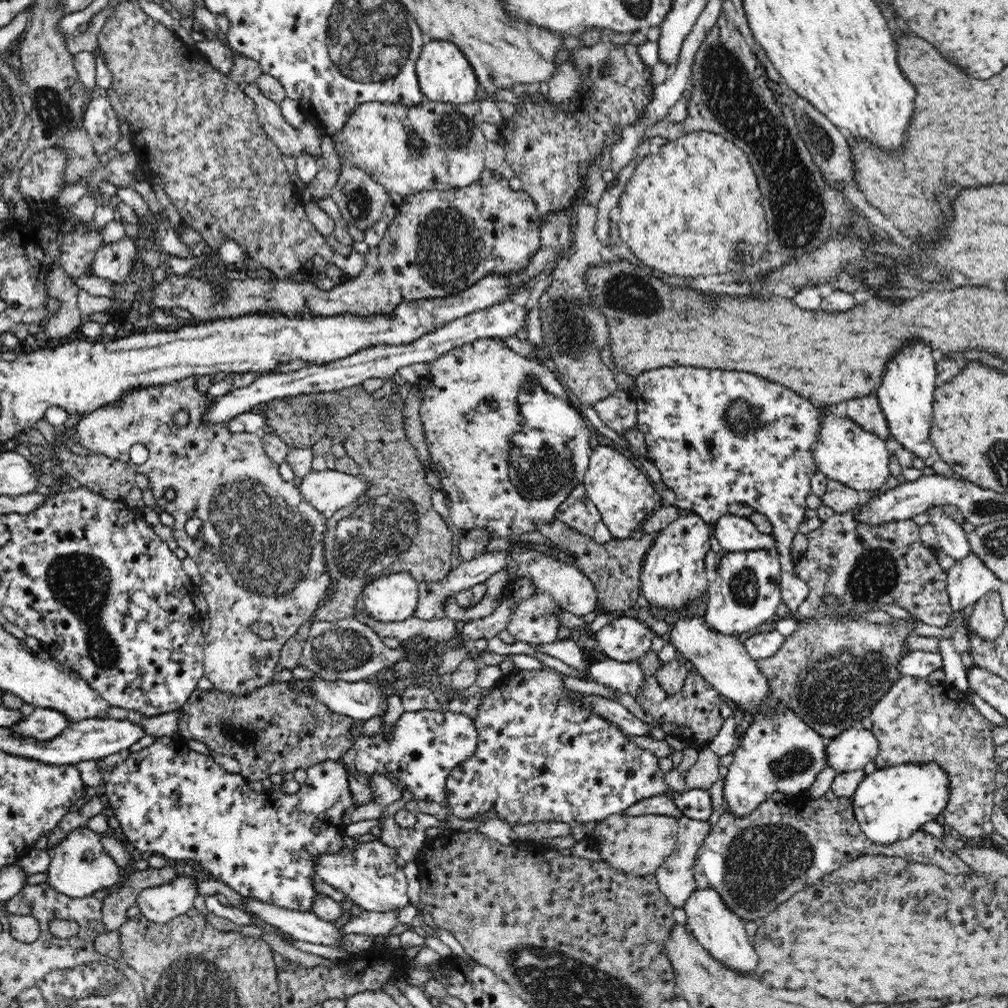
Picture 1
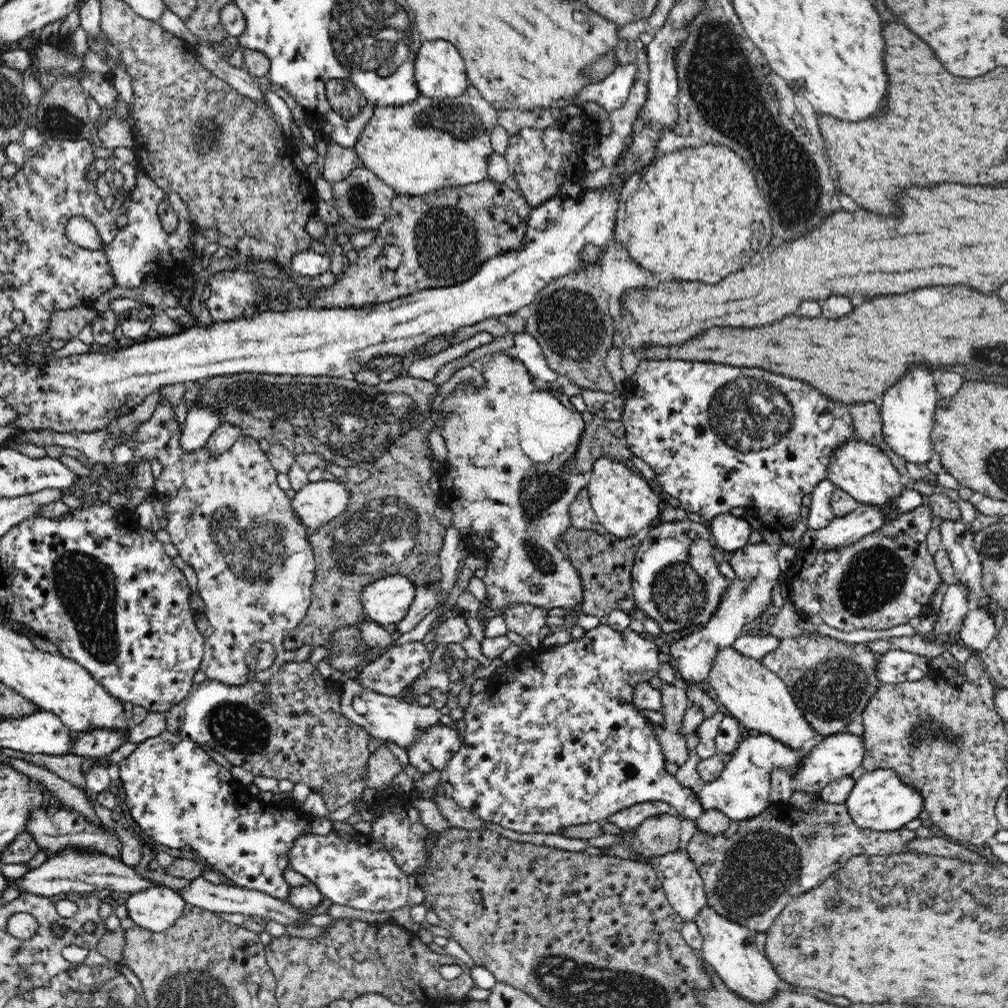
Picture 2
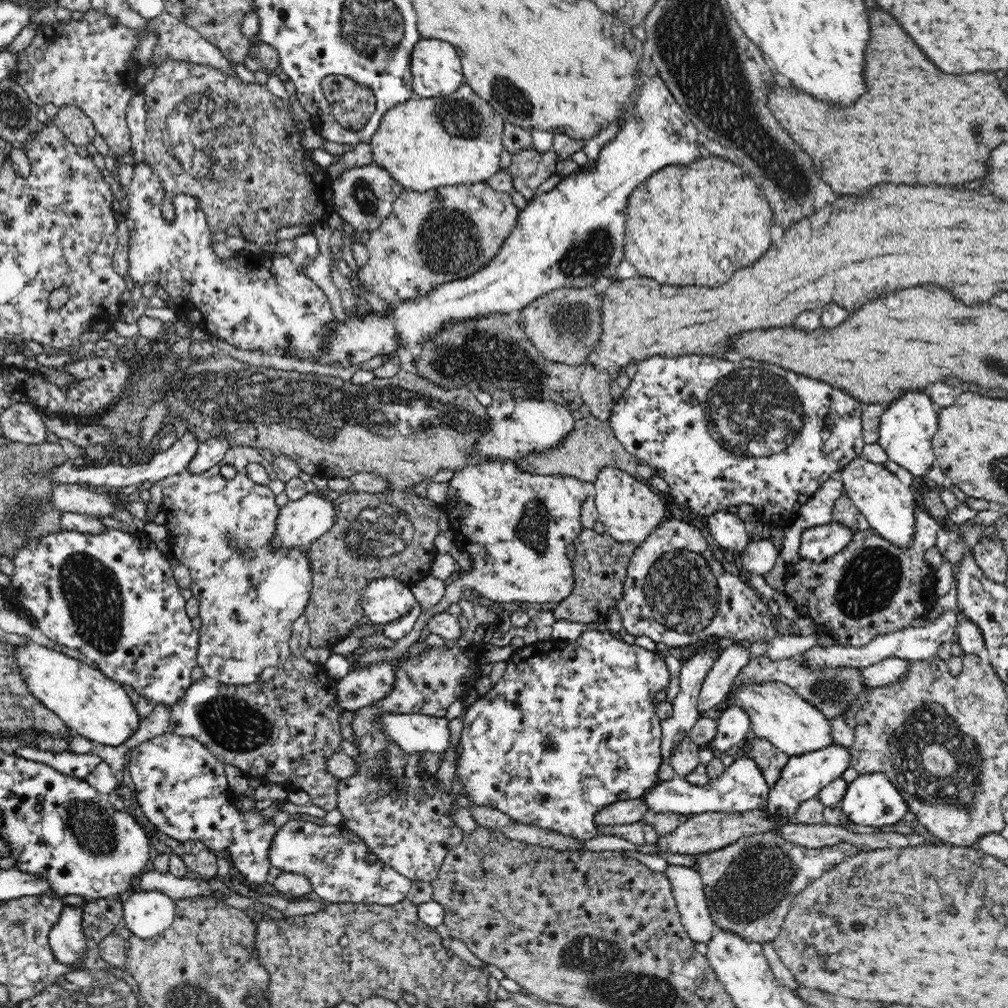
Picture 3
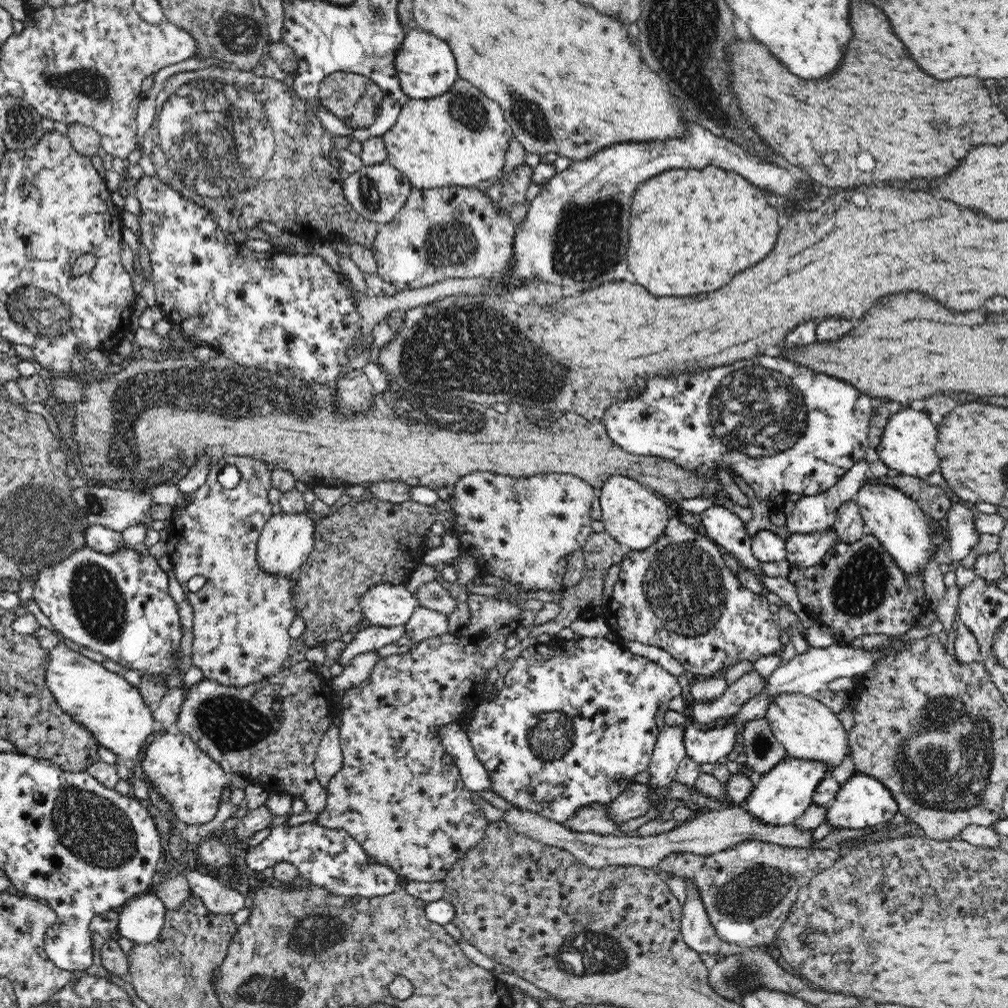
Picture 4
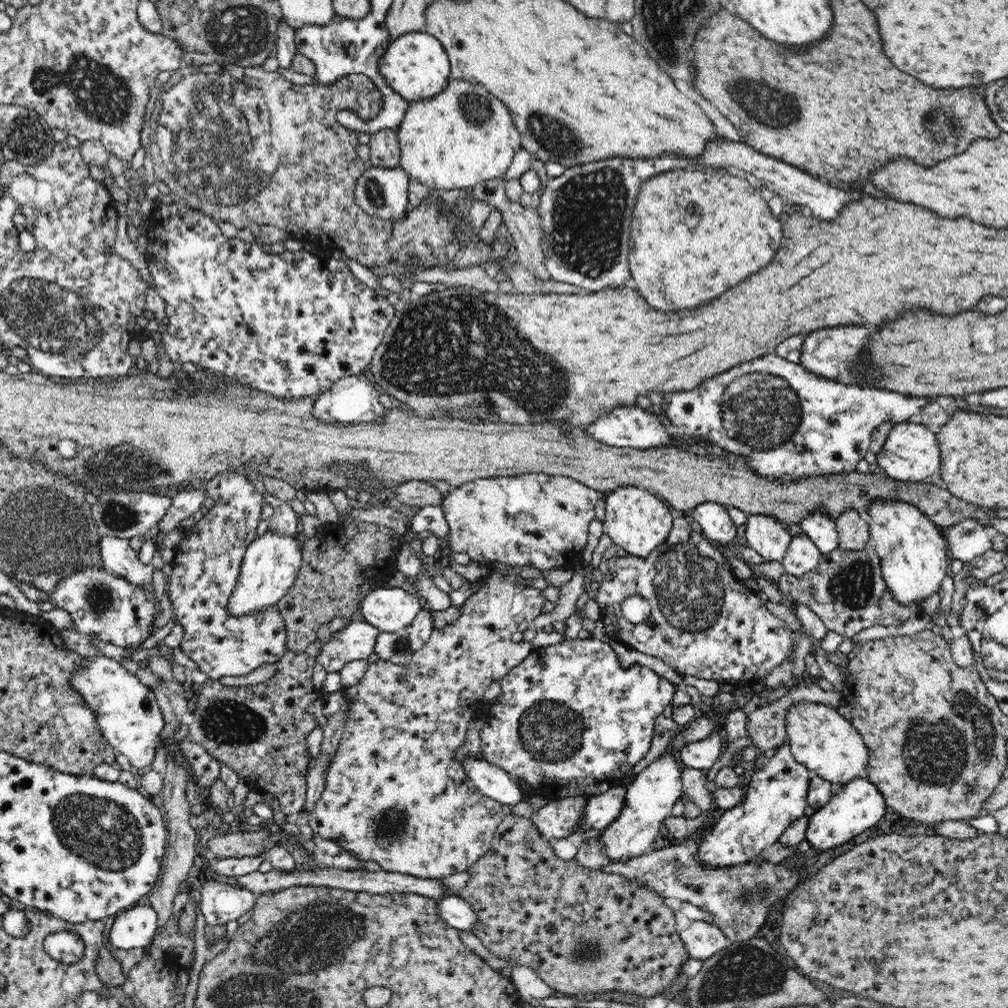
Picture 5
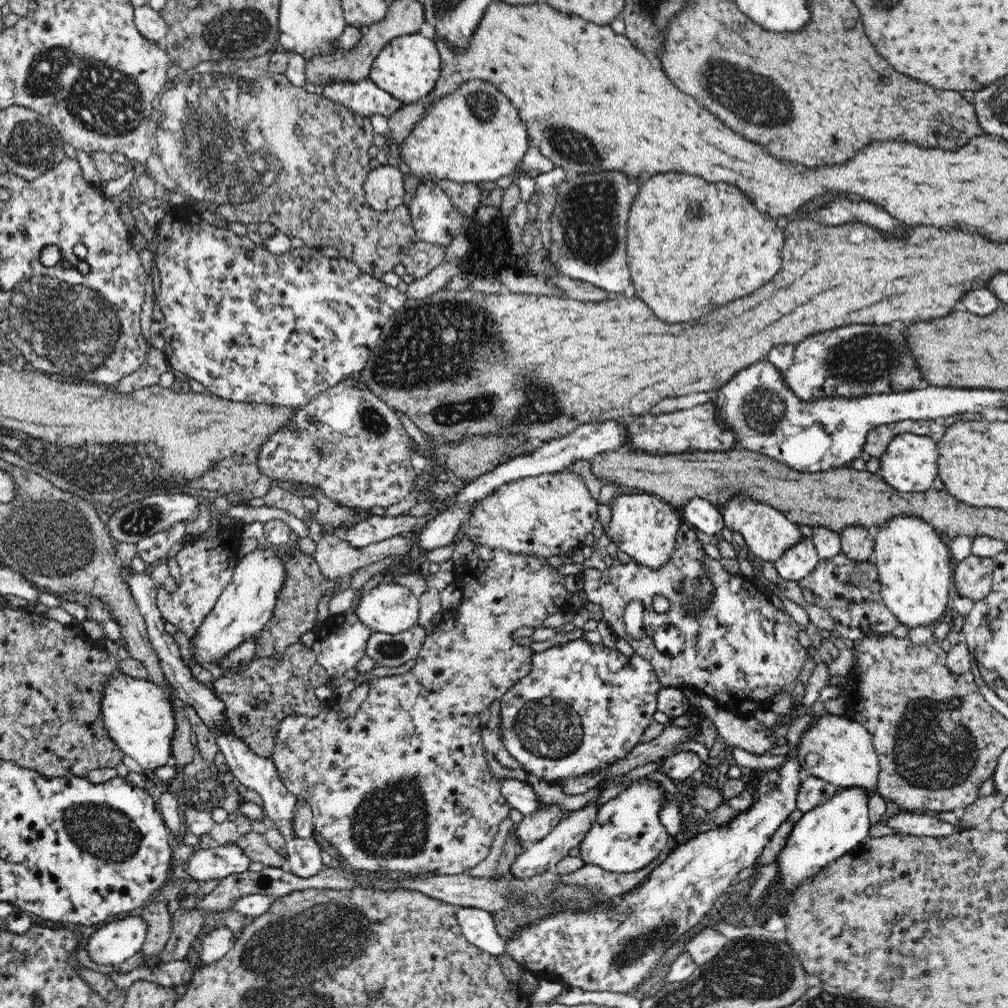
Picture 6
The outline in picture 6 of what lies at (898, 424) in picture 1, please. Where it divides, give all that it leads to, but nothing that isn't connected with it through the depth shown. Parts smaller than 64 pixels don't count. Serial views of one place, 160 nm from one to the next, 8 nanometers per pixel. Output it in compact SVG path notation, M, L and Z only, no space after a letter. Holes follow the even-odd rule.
M912 433L896 435L888 444L886 452L879 459L878 474L896 490L903 493L924 492L933 489L934 480L939 477L937 442L928 436Z

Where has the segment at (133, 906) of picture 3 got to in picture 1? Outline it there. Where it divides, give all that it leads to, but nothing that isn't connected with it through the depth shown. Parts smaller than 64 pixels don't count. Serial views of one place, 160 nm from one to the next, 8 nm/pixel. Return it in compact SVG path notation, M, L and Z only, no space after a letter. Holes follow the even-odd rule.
M181 873L172 882L142 888L138 892L136 905L140 914L158 925L166 924L174 917L186 914L196 898L196 882L190 874Z

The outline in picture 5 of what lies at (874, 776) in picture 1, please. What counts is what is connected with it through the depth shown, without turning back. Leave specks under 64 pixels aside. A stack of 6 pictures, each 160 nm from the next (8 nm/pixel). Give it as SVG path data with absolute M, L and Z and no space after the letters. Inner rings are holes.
M865 777L855 778L836 790L836 794L824 806L814 810L809 816L804 840L816 853L834 849L878 824L888 813L886 806L884 797L878 793L874 784Z

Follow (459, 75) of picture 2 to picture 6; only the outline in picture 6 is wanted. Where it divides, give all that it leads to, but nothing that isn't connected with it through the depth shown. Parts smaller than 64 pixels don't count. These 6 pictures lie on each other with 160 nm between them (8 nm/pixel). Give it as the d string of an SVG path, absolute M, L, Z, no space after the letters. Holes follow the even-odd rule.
M418 32L393 38L374 59L369 78L381 90L408 105L434 91L440 70L441 60L436 43Z

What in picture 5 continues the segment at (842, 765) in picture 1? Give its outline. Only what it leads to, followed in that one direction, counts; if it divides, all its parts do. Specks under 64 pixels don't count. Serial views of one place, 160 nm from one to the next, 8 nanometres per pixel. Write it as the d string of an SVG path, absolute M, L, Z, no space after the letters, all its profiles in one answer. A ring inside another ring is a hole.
M784 742L782 746L778 746L772 757L760 764L761 770L751 776L747 787L743 787L745 788L744 800L738 806L716 814L712 830L697 841L696 861L700 865L710 869L725 869L746 864L760 856L765 848L778 842L786 827L804 814L804 808L808 806L806 794L808 794L810 772L803 764L796 762L789 743Z

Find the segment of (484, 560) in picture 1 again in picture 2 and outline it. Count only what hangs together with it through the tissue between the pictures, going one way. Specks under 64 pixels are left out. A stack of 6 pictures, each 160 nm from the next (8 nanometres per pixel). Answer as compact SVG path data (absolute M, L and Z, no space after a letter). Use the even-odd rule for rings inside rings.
M433 584L416 588L415 597L413 598L412 605L409 607L408 613L396 626L396 630L400 634L412 630L423 618L428 616L429 612L432 612L437 606L438 608L441 607L440 603L443 602L444 597L438 595L438 592L440 592L438 586L438 584Z

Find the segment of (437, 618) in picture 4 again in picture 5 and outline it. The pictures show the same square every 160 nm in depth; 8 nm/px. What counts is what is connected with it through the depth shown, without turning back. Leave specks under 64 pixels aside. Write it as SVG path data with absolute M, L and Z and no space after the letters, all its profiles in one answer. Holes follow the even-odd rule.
M421 612L410 626L395 633L378 633L373 652L384 659L400 666L406 666L412 655L421 649L432 634L431 612Z

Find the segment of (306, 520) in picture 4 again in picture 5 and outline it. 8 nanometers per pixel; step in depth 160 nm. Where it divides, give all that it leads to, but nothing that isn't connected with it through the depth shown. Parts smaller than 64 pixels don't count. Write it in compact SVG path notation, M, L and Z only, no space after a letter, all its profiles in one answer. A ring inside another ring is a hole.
M270 530L263 536L255 537L247 547L238 581L227 602L229 618L256 616L276 609L281 598L290 593L296 583L302 560L301 544L295 537L278 535Z

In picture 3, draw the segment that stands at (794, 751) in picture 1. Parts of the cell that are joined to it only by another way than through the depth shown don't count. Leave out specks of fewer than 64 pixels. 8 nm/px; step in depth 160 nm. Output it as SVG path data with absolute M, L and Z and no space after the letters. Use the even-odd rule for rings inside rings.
M742 757L725 768L718 778L711 779L706 786L694 786L684 777L672 778L650 786L640 799L644 801L646 810L650 810L651 813L675 812L679 815L697 815L703 812L746 812L764 809L766 792L768 784L758 765L750 757Z

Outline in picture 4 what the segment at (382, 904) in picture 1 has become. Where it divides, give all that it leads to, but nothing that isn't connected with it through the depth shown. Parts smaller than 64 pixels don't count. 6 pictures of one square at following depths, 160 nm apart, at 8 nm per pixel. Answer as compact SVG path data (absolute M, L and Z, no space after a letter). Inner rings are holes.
M316 821L272 829L270 835L258 845L248 847L244 861L246 869L256 872L286 861L294 865L311 884L323 886L328 892L342 896L382 896L398 890L404 883L401 876L389 866L372 862L362 845L344 830L323 828Z

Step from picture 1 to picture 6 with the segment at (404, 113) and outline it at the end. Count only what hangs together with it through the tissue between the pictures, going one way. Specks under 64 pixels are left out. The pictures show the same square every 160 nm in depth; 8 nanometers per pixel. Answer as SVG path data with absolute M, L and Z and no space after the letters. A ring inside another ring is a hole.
M473 79L460 85L454 94L448 94L434 106L428 107L425 116L400 144L400 155L410 167L411 174L490 186L494 180L516 170L530 145L526 124L522 122L518 109L514 108L510 99L500 93L498 86Z

